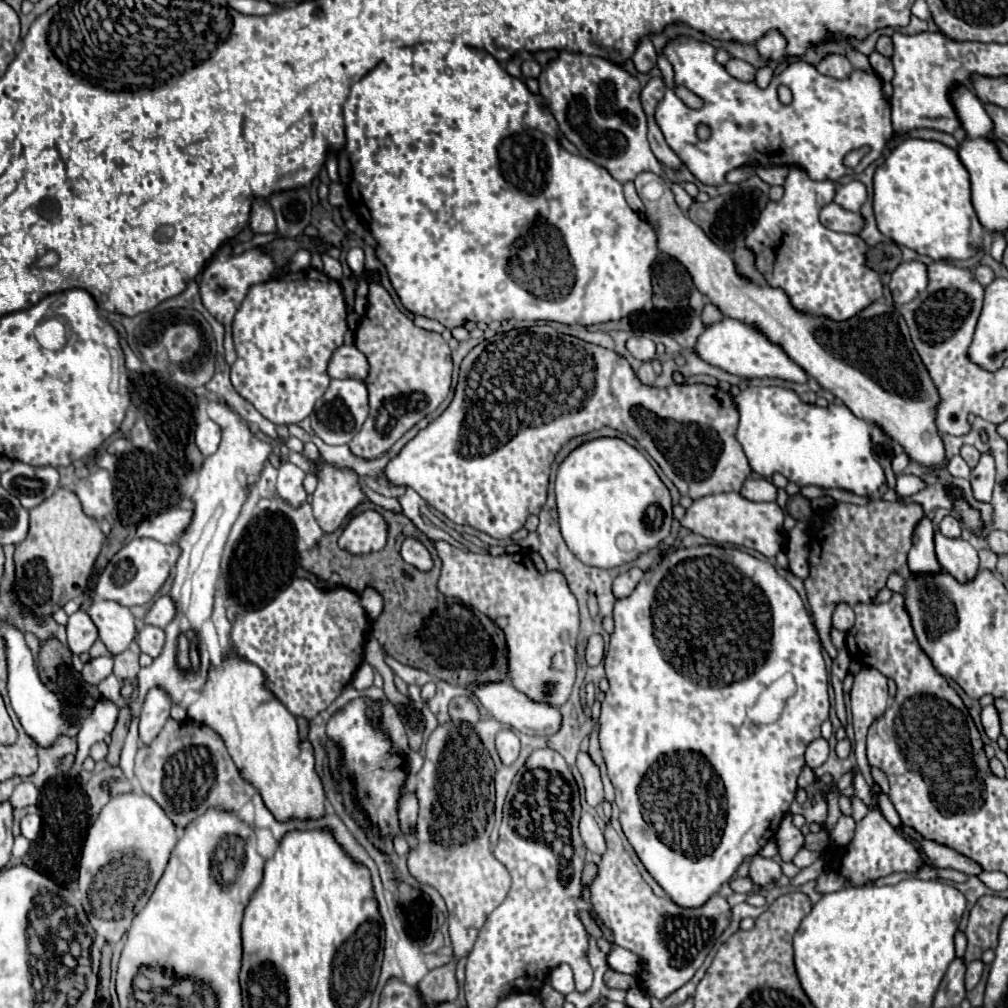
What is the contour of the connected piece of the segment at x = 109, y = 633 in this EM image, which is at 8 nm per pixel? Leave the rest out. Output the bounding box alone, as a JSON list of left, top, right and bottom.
[88,599,138,655]

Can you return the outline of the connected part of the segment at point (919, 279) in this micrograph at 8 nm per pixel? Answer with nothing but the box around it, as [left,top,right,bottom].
[890,261,928,303]

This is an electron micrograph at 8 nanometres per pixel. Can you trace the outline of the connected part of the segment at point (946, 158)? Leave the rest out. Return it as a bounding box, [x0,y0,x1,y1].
[874,139,984,261]

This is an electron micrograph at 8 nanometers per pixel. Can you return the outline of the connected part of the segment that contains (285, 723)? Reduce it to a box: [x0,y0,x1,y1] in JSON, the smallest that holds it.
[188,657,326,823]

